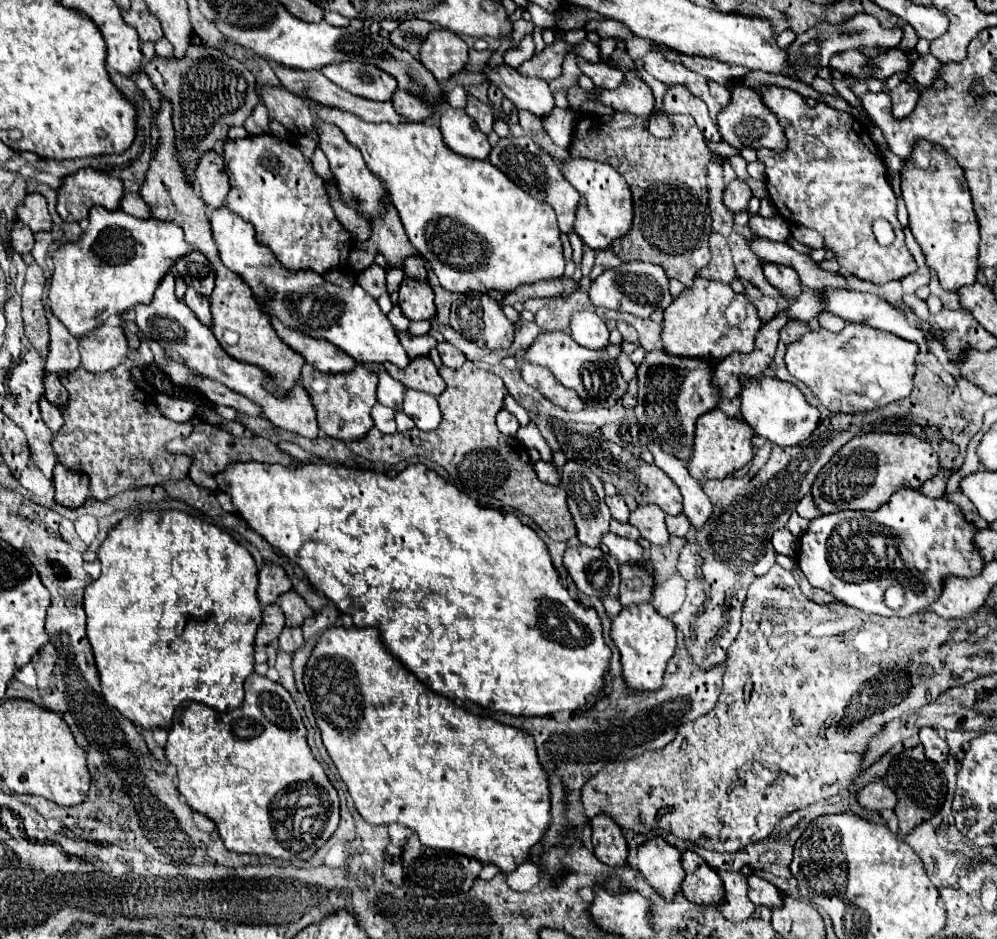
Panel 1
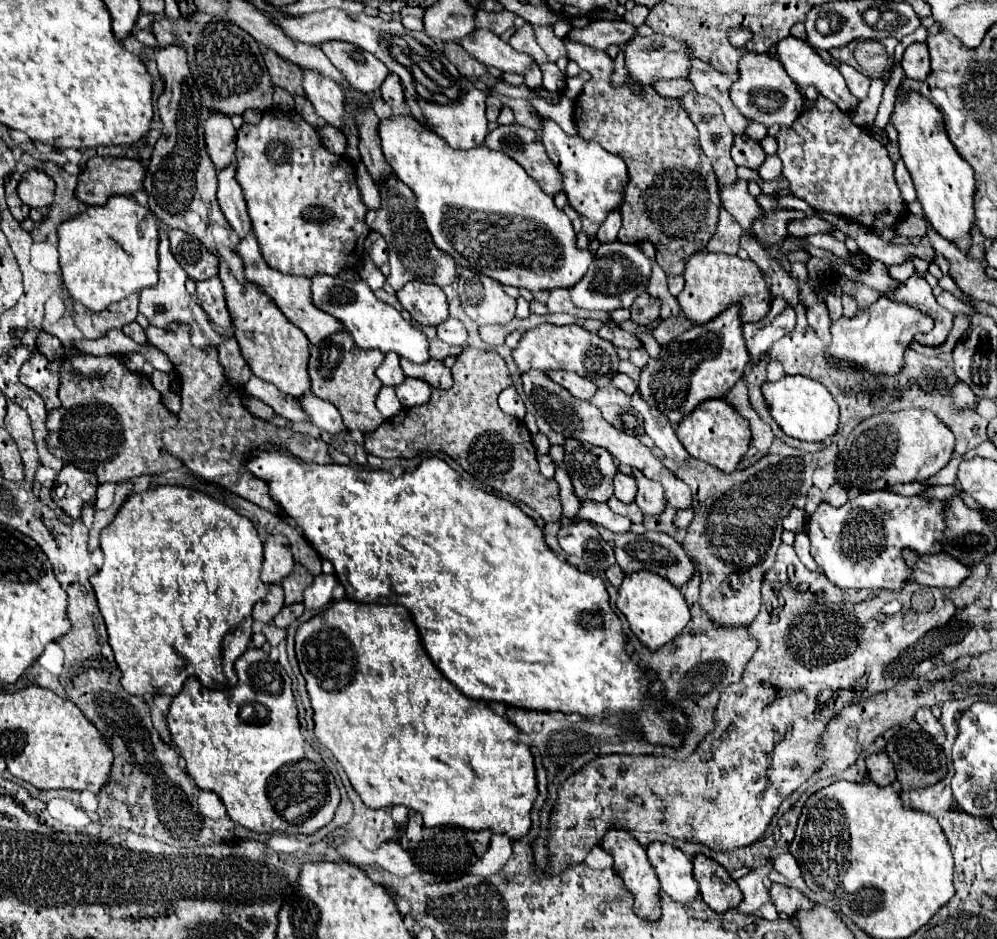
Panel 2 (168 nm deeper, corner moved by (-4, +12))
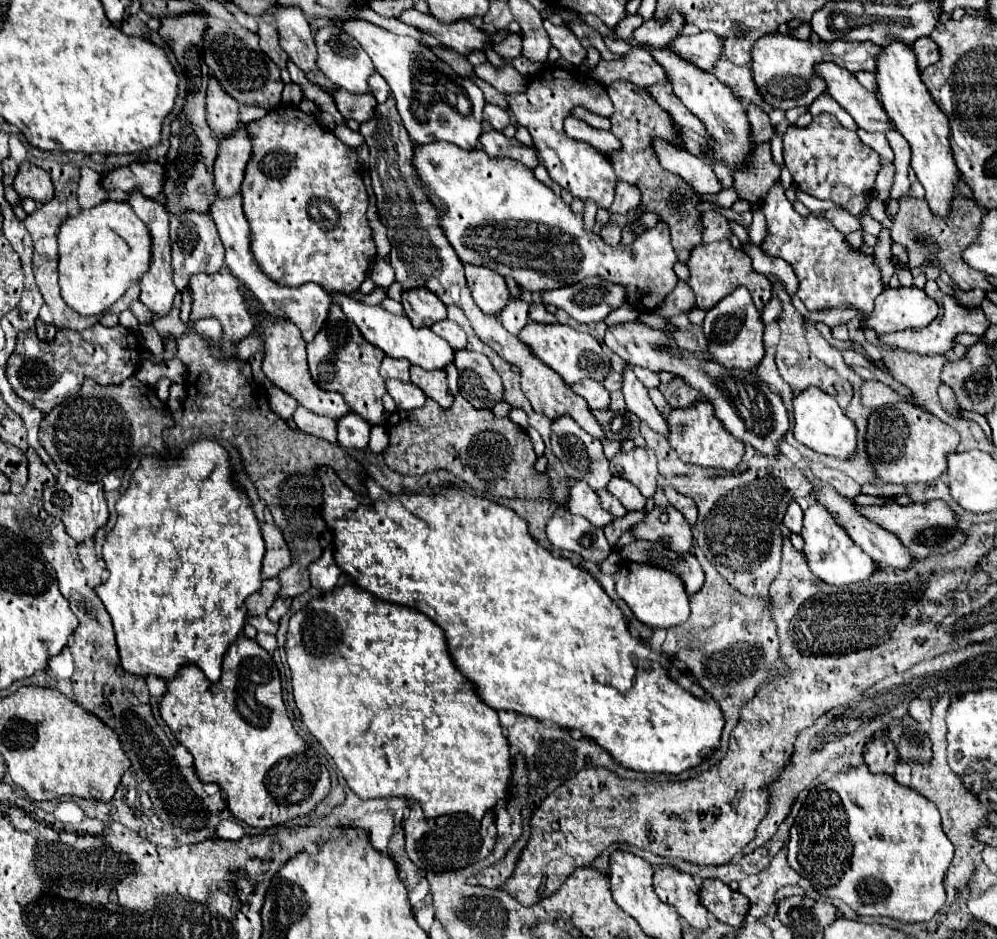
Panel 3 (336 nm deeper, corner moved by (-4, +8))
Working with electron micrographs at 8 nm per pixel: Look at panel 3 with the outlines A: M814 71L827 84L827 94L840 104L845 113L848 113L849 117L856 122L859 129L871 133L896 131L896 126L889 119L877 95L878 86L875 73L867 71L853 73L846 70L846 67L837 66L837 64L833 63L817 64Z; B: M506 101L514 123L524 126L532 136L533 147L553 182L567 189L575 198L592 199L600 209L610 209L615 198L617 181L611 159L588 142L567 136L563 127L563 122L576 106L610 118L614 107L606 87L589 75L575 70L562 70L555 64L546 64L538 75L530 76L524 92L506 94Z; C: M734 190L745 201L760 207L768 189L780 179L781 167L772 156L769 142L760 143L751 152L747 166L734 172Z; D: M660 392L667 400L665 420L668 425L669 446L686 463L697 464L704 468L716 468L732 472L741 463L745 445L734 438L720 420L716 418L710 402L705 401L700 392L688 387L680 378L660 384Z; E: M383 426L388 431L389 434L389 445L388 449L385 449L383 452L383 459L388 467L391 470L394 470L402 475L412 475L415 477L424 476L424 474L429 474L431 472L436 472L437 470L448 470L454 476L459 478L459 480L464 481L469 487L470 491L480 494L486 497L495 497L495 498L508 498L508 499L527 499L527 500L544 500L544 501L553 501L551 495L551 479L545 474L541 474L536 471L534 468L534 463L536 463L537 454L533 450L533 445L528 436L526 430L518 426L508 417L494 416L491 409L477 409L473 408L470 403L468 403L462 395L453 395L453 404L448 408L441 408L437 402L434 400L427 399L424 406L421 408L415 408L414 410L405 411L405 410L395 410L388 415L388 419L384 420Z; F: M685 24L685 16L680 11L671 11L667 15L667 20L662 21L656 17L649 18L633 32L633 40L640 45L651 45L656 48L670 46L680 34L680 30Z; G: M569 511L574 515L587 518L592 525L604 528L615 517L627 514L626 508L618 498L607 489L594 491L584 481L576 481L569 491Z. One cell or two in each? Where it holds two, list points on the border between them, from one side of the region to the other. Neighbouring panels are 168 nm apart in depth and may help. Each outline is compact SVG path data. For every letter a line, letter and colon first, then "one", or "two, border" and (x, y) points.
A: two, border (854, 73), (853, 75), (862, 85), (876, 92)
B: one
C: one
D: two, border (702, 398), (686, 407), (676, 407), (668, 411)
E: one
F: one
G: two, border (596, 491), (599, 502), (614, 517)

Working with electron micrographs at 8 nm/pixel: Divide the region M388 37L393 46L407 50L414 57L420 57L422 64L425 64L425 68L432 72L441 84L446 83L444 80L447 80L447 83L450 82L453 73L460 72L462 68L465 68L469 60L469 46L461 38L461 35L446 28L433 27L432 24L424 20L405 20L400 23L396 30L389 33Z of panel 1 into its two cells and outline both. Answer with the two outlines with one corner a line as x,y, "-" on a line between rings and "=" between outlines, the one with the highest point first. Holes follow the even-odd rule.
420,19
405,20
392,33
388,34
393,46
407,50
414,57
419,57
420,47
424,43
433,25
=
441,27
430,30
419,52
422,64
441,84
450,82
453,73
465,68
468,55
469,46
461,35

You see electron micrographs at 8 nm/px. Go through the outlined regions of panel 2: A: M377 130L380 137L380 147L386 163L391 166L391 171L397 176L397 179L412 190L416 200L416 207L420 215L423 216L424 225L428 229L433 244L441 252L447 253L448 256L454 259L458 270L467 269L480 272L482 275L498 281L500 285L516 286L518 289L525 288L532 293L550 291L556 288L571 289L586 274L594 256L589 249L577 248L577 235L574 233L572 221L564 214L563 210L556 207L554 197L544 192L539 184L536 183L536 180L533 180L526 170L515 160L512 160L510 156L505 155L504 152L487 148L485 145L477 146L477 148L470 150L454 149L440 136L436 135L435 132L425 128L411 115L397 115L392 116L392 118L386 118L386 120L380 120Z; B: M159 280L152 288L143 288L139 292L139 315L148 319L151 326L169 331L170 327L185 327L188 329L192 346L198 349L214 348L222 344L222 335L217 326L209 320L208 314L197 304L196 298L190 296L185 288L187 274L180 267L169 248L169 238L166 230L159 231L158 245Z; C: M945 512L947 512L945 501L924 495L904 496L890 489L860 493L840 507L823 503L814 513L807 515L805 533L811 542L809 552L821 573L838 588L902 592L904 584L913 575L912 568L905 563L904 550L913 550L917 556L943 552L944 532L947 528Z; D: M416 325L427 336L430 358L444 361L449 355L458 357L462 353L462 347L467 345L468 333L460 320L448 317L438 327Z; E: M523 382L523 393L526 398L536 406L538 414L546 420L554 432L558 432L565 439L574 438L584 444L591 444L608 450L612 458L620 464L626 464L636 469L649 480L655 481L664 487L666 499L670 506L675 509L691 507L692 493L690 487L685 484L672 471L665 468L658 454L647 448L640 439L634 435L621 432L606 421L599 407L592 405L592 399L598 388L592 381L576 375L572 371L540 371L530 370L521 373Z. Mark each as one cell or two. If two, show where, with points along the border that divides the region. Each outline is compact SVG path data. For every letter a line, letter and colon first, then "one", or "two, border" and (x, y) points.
A: one
B: one
C: one
D: two, border (437, 327), (436, 334), (440, 340), (449, 345), (461, 347)
E: two, border (545, 372), (550, 379), (565, 388), (574, 397), (589, 401)

